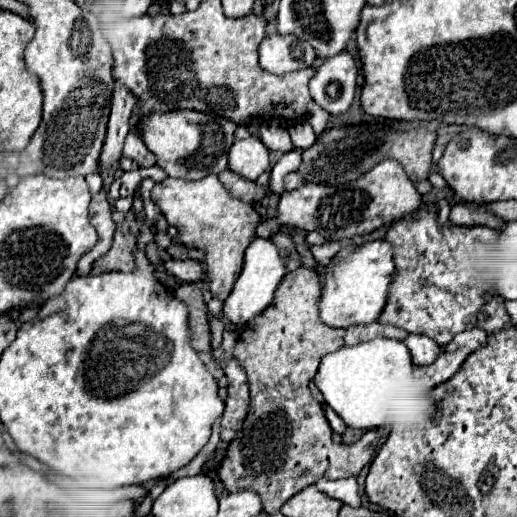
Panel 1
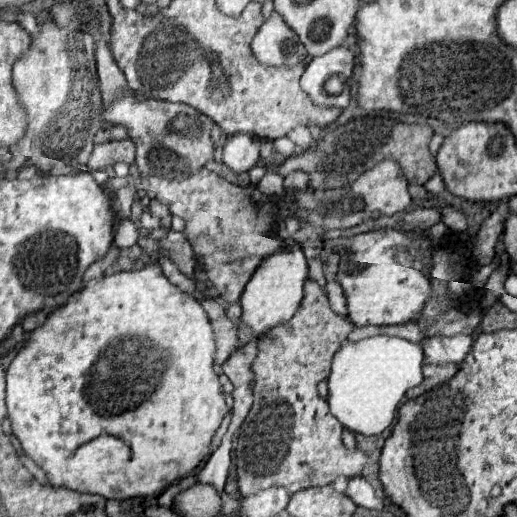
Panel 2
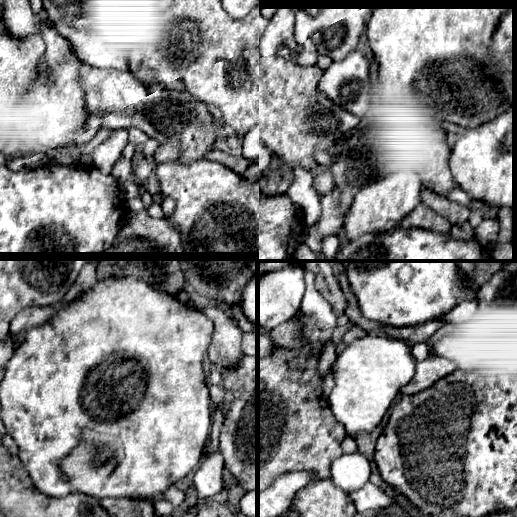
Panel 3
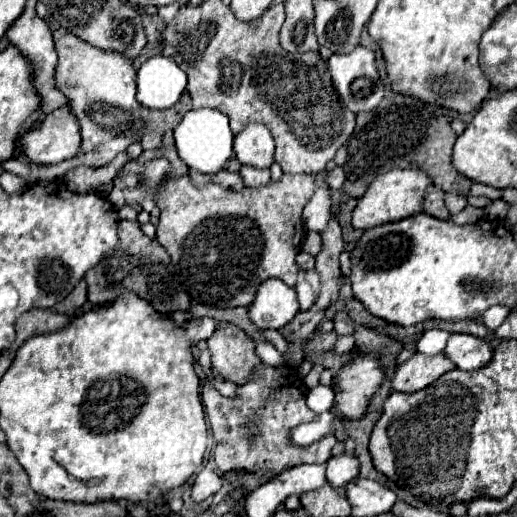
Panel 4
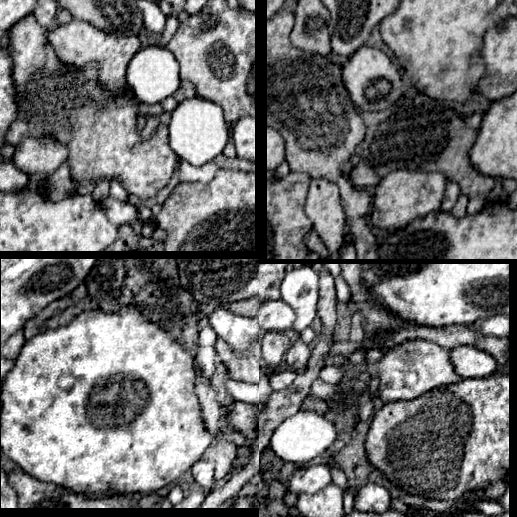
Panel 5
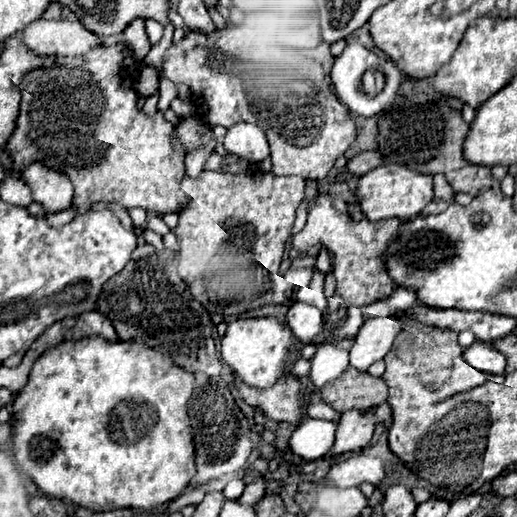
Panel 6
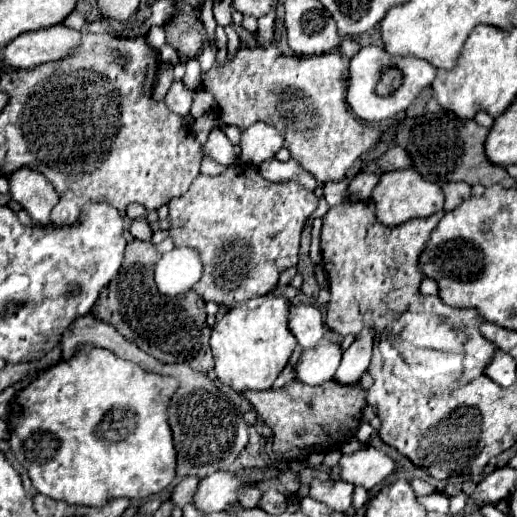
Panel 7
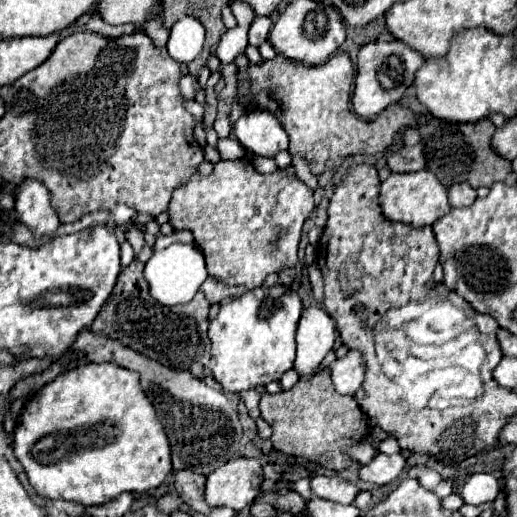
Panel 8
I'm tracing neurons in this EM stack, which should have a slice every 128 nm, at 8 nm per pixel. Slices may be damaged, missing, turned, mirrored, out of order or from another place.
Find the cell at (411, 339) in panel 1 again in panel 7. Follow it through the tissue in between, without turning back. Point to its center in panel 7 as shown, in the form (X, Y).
(503, 371)

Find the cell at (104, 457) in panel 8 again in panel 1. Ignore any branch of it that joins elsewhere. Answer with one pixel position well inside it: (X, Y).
(117, 355)

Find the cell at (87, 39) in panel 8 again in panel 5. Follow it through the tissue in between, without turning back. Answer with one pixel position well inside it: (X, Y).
(100, 128)

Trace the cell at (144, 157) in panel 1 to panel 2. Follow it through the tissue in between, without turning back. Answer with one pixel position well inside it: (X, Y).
(105, 155)

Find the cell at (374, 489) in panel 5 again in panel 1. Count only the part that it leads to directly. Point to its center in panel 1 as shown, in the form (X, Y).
(346, 490)

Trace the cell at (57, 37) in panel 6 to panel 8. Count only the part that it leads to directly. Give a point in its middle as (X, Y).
(11, 59)

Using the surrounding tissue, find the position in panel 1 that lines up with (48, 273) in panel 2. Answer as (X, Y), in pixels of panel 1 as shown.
(39, 271)

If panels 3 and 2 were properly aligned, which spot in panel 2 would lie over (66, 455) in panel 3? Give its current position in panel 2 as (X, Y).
(73, 458)

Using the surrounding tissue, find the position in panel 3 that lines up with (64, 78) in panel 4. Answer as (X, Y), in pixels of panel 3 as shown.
(57, 74)

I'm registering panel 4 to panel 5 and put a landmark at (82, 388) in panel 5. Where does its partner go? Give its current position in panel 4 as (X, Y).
(82, 397)

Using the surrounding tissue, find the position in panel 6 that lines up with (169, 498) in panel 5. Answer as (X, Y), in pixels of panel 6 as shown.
(178, 512)

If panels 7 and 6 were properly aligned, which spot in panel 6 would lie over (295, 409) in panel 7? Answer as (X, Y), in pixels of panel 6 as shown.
(304, 414)

